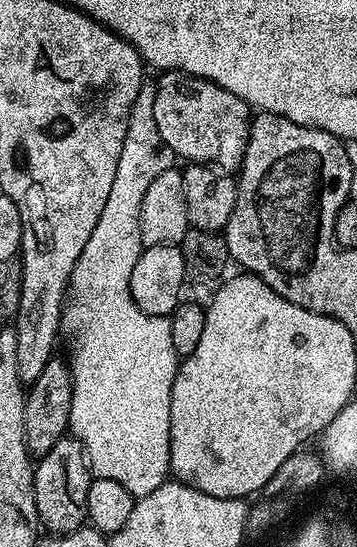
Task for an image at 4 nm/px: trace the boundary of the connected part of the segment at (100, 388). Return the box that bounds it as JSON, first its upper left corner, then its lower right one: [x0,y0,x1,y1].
[61,84,180,499]

